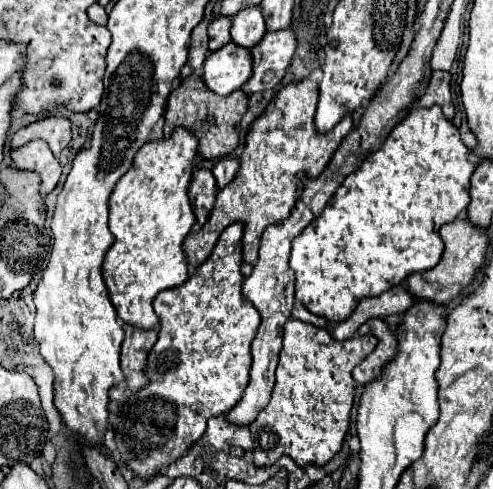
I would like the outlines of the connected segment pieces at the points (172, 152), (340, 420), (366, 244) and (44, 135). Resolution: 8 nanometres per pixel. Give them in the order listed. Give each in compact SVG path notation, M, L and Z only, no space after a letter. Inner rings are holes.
M186 127L174 129L168 139L148 141L136 153L132 169L126 175L122 175L122 179L118 181L110 197L110 231L116 237L116 241L106 253L102 273L104 273L104 283L108 287L112 305L116 307L122 321L134 327L140 327L140 329L156 327L158 317L152 309L154 297L164 289L180 287L188 279L188 261L182 253L182 241L188 235L190 227L196 223L190 197L188 197L190 177L194 173L192 161L196 153L198 153L198 139Z
M298 319L286 321L272 399L268 407L258 413L254 425L248 427L254 441L254 465L272 465L282 455L292 457L300 467L310 463L326 465L342 449L350 427L356 389L350 373L374 347L376 337L370 333L338 341L330 337L326 329Z
M438 105L430 109L414 107L404 121L390 131L384 145L344 179L322 215L292 241L290 269L296 275L296 299L302 301L310 313L340 323L350 317L360 299L376 297L400 285L408 275L438 265L444 251L438 233L440 227L454 221L470 203L468 189L474 163L468 155L470 151L462 143L458 127L444 117Z
M44 117L12 135L12 149L18 149L34 139L44 139L52 153L58 155L72 139L72 123L66 117Z

